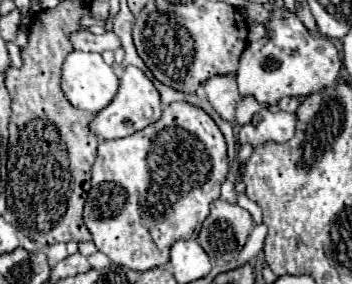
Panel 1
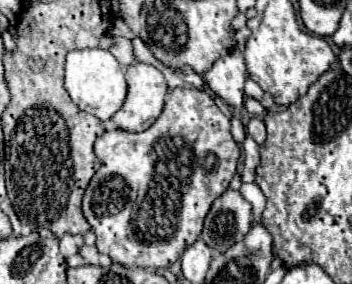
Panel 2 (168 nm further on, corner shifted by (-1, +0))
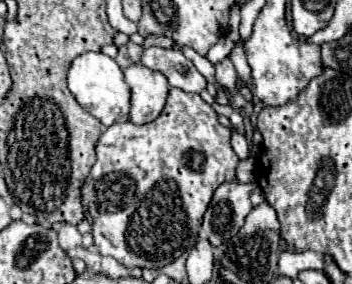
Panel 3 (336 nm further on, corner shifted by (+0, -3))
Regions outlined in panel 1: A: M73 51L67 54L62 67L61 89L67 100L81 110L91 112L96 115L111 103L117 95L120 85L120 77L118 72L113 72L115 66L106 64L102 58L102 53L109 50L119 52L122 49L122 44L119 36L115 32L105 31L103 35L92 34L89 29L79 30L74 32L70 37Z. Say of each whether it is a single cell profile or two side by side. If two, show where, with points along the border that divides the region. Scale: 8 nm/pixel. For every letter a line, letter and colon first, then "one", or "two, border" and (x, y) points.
A: two, border (74, 50), (80, 49), (100, 54)

